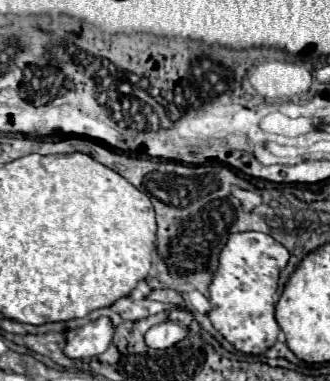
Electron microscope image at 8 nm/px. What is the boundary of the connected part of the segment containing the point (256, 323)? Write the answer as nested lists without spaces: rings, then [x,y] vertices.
[[[261,232],[231,234],[219,256],[219,268],[209,286],[211,312],[209,320],[243,354],[265,354],[279,334],[275,320],[275,294],[281,264],[287,266],[289,252],[275,238]]]

